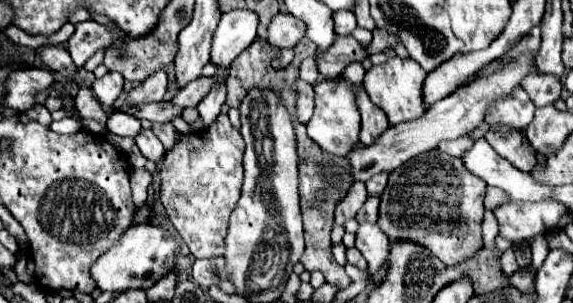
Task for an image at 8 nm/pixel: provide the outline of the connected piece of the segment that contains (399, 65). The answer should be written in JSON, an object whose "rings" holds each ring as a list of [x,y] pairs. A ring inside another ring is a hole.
{"rings":[[[391,57],[385,63],[373,65],[367,71],[363,87],[365,87],[367,95],[371,97],[371,101],[387,113],[389,123],[397,125],[397,123],[403,123],[403,121],[417,119],[425,113],[425,105],[423,105],[423,99],[421,99],[421,87],[423,87],[425,77],[427,77],[427,73],[413,59]]]}

